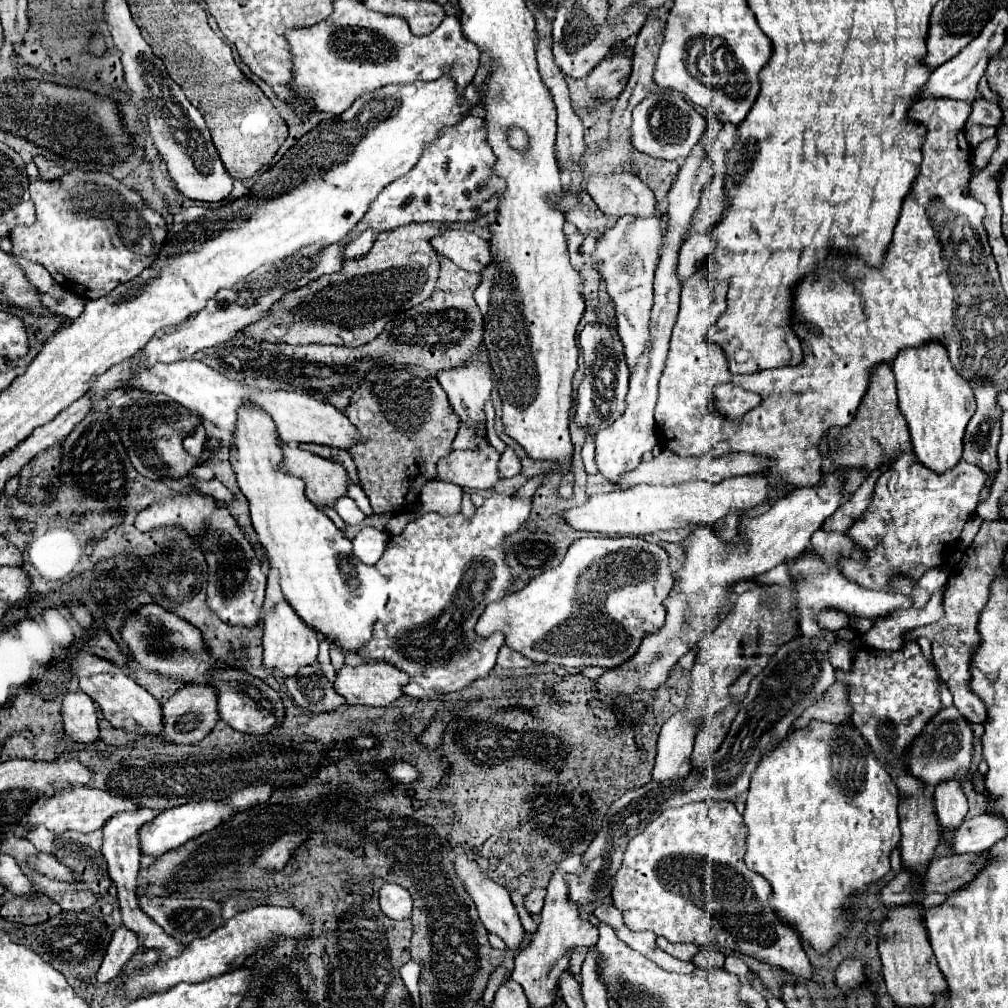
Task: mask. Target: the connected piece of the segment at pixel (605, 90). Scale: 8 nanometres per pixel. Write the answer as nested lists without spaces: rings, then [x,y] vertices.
[[[612,54],[604,58],[586,78],[588,90],[598,94],[598,100],[618,98],[624,90],[624,80],[630,78],[632,58],[622,58],[622,54]]]

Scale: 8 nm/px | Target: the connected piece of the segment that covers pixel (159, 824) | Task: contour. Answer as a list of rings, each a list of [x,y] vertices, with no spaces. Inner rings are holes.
[[[246,786],[246,790],[232,794],[230,798],[226,798],[226,802],[186,802],[182,806],[164,810],[152,822],[148,822],[140,828],[142,854],[158,858],[168,850],[182,846],[186,840],[198,838],[204,832],[214,830],[218,824],[226,822],[226,818],[230,818],[230,814],[234,814],[234,810],[246,810],[246,806],[254,806],[254,802],[266,802],[266,798],[270,798],[272,792],[274,790],[270,790],[270,786]]]

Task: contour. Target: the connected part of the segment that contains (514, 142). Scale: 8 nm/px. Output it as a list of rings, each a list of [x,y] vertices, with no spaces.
[[[510,130],[508,142],[510,142],[510,146],[514,146],[516,150],[526,150],[526,134],[522,134],[522,130]]]

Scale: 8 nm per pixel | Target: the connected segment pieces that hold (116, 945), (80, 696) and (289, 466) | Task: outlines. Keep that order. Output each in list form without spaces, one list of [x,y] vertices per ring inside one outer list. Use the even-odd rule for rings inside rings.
[[[120,926],[116,928],[112,940],[110,940],[110,946],[106,950],[106,956],[104,956],[104,962],[98,970],[98,982],[106,984],[106,982],[112,982],[116,978],[122,976],[124,972],[124,966],[128,964],[128,960],[132,958],[132,954],[138,950],[138,936],[128,930],[126,926]]]
[[[74,692],[64,698],[62,704],[62,718],[64,718],[64,730],[70,740],[90,744],[100,740],[98,720],[96,714],[92,714],[92,700],[84,692]]]
[[[282,446],[284,464],[282,468],[306,484],[306,496],[312,504],[332,508],[334,502],[348,494],[348,474],[342,464],[320,458],[312,452],[300,450],[298,446]]]

